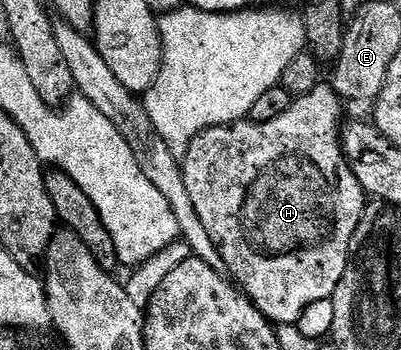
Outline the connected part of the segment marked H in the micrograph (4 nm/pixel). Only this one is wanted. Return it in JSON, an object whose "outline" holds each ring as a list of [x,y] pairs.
{"outline":[[[321,84],[314,88],[312,94],[292,101],[290,108],[286,108],[286,112],[282,112],[282,116],[274,116],[274,120],[265,122],[241,120],[225,126],[206,127],[198,136],[194,136],[194,140],[182,154],[186,192],[190,192],[190,201],[193,202],[194,209],[198,212],[198,220],[202,220],[202,225],[206,227],[210,240],[214,240],[214,244],[220,250],[224,261],[224,270],[230,275],[231,281],[252,299],[252,303],[273,324],[299,323],[302,312],[306,312],[306,308],[310,308],[310,304],[331,298],[333,292],[338,288],[338,280],[342,280],[342,272],[346,272],[348,267],[350,240],[354,236],[354,228],[358,228],[358,220],[362,220],[366,195],[362,184],[358,184],[358,176],[354,176],[354,172],[346,160],[344,149],[340,147],[342,133],[340,106],[342,106],[342,100],[332,90],[331,85]]]}

